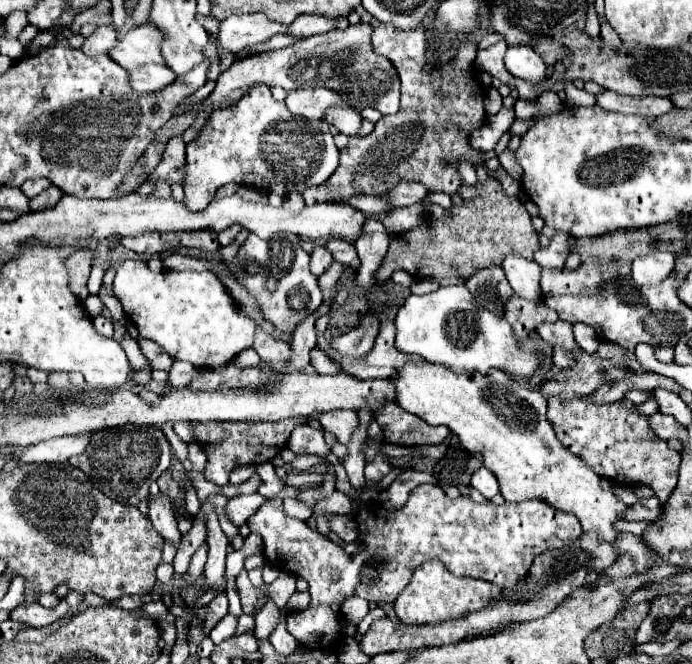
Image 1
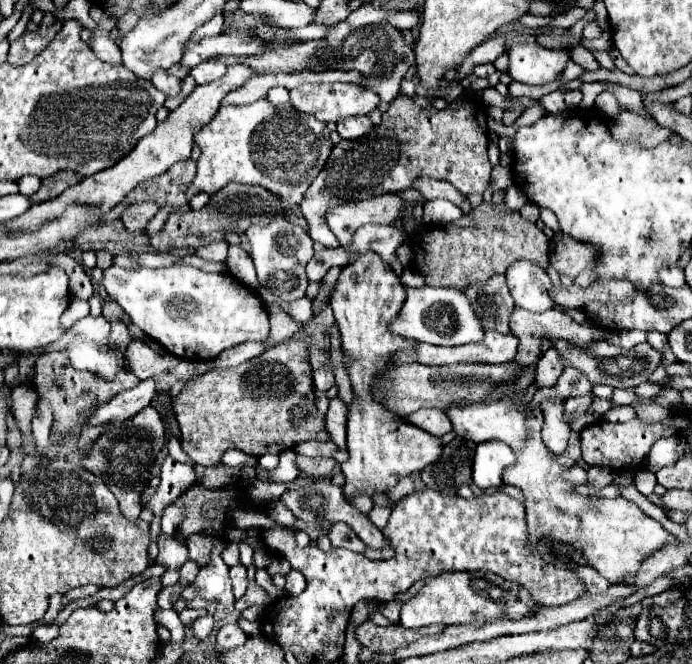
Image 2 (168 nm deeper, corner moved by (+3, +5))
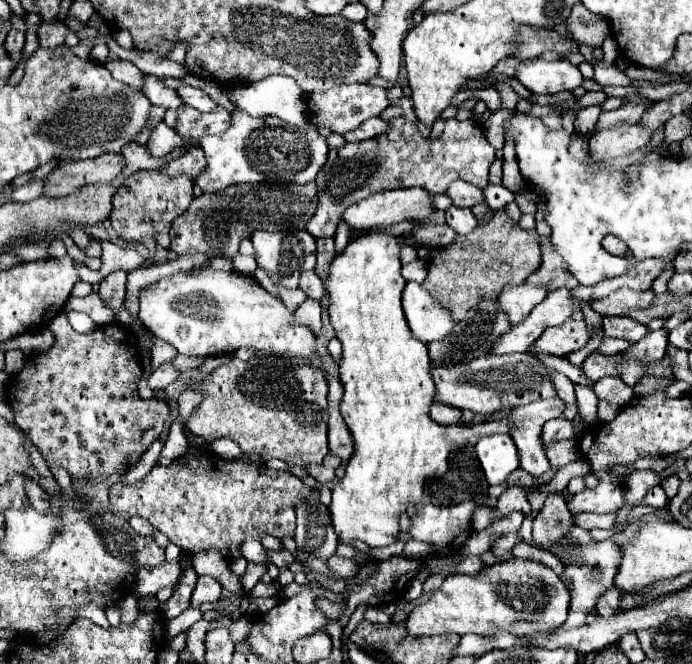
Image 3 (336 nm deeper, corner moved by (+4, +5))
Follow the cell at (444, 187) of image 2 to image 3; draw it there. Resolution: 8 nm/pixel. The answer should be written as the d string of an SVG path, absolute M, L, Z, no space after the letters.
M463 180L451 182L445 194L451 198L451 204L457 206L457 208L471 208L477 202L483 202L483 190L471 186Z

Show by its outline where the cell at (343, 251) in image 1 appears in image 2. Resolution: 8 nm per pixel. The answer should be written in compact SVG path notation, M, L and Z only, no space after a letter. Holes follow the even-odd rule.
M400 94L392 102L390 110L384 112L382 124L368 136L342 140L334 146L322 174L304 194L300 208L308 222L310 238L328 248L338 248L338 240L326 224L326 212L334 204L352 202L354 196L370 198L386 192L402 192L412 188L414 180L422 176L448 180L464 194L482 194L490 182L492 170L486 152L486 128L486 114L474 102L462 104L458 112L450 112L450 108L446 108L432 114L416 106L410 96ZM478 114L482 114L482 126Z

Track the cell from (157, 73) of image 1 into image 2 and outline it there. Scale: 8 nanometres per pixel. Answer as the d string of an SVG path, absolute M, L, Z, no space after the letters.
M158 70L158 72L152 76L152 84L154 84L160 92L168 94L170 98L178 96L180 90L182 90L182 82L180 82L176 76L168 74L166 70Z

